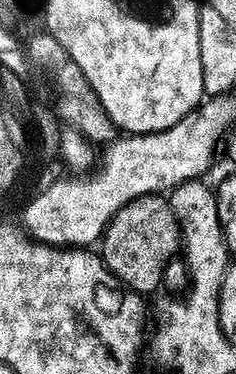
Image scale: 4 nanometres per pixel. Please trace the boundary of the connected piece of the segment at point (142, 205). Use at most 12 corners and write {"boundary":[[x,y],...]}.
{"boundary":[[168,199],[118,210],[99,255],[118,283],[146,294],[180,246]]}

